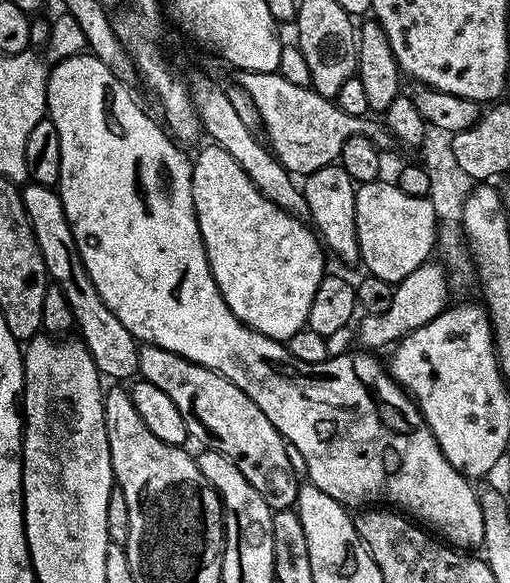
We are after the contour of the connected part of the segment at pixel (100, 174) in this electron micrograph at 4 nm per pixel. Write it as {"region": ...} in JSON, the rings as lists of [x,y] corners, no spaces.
{"region":[[[79,54],[77,56],[68,56],[57,61],[58,64],[49,69],[50,77],[46,83],[46,111],[48,113],[48,119],[56,126],[56,134],[60,134],[60,174],[58,175],[58,182],[56,185],[56,191],[58,197],[62,199],[62,205],[64,206],[64,214],[66,215],[66,220],[70,223],[70,229],[72,230],[72,238],[76,238],[76,250],[80,254],[80,258],[84,262],[84,266],[88,270],[88,278],[92,278],[92,286],[96,286],[96,290],[100,294],[100,298],[104,298],[104,306],[108,306],[108,310],[112,314],[116,314],[116,318],[120,318],[120,322],[124,322],[124,326],[134,335],[135,340],[141,342],[142,344],[155,344],[160,346],[164,350],[168,350],[172,354],[180,354],[184,358],[188,358],[194,364],[199,364],[204,366],[208,370],[213,372],[219,372],[224,378],[228,378],[228,382],[232,382],[240,390],[244,390],[244,394],[248,394],[248,398],[252,398],[252,402],[256,402],[256,406],[260,406],[260,410],[264,410],[264,418],[268,418],[268,422],[272,422],[272,426],[276,426],[276,430],[282,435],[283,440],[286,441],[287,445],[295,453],[298,452],[302,455],[302,460],[306,463],[306,472],[308,475],[309,483],[315,484],[320,490],[324,490],[324,494],[328,494],[336,501],[337,504],[343,506],[349,506],[351,509],[358,510],[363,506],[389,506],[391,509],[397,510],[407,517],[413,518],[419,525],[425,526],[431,533],[437,534],[447,545],[453,546],[459,550],[478,550],[481,549],[482,543],[484,542],[484,514],[480,510],[480,502],[478,501],[478,492],[476,488],[473,488],[471,481],[467,477],[463,476],[461,472],[458,472],[452,466],[452,462],[448,462],[444,458],[444,454],[440,450],[440,446],[436,442],[436,438],[432,434],[432,430],[426,424],[426,420],[422,417],[422,411],[418,408],[417,404],[414,403],[410,398],[410,394],[406,392],[401,386],[395,382],[394,377],[390,375],[387,365],[382,364],[377,360],[377,355],[371,354],[366,350],[357,350],[358,352],[346,352],[343,356],[338,356],[338,354],[331,355],[329,360],[320,362],[319,364],[309,364],[308,362],[300,362],[300,358],[296,358],[292,353],[290,353],[289,347],[283,341],[273,340],[268,338],[264,334],[260,334],[256,330],[252,330],[244,322],[240,322],[236,318],[236,314],[232,314],[232,310],[228,310],[228,302],[224,302],[224,298],[220,294],[220,290],[216,286],[216,278],[212,278],[212,270],[208,266],[208,258],[206,257],[206,251],[204,250],[204,242],[202,241],[202,235],[200,234],[200,226],[198,225],[198,219],[196,218],[196,210],[194,209],[194,203],[192,202],[192,174],[194,173],[192,167],[191,157],[185,156],[183,149],[179,147],[177,143],[172,139],[169,132],[166,131],[165,127],[157,119],[153,120],[140,105],[134,101],[134,96],[129,92],[127,85],[120,78],[116,78],[116,74],[112,74],[112,70],[108,70],[108,66],[104,66],[104,62],[100,62],[92,54]]]}

